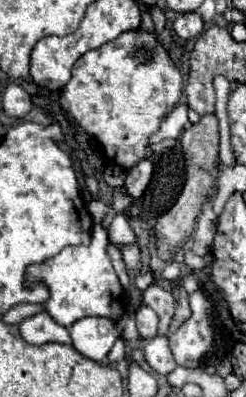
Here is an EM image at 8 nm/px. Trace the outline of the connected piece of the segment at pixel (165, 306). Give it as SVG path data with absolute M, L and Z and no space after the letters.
M151 284L143 291L143 303L159 315L159 335L167 335L167 327L173 317L173 295L157 284Z

